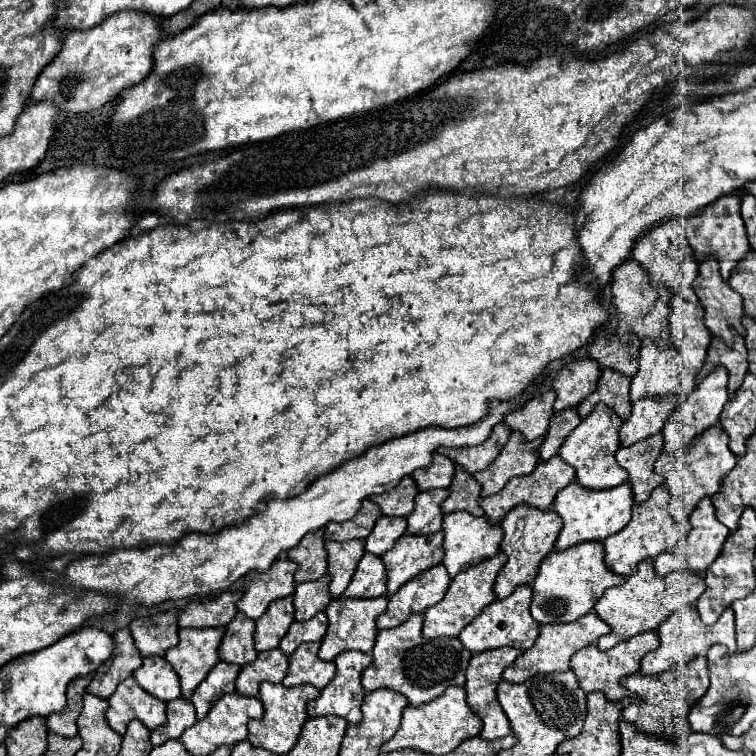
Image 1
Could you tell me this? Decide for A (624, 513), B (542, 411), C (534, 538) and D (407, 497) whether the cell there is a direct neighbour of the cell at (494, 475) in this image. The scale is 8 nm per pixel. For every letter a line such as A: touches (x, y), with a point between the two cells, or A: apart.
A: apart
B: touches (524, 436)
C: apart
D: apart

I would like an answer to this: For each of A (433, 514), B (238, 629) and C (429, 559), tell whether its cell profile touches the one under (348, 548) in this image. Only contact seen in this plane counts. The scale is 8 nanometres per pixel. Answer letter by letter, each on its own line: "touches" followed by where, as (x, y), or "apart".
A: apart
B: apart
C: apart

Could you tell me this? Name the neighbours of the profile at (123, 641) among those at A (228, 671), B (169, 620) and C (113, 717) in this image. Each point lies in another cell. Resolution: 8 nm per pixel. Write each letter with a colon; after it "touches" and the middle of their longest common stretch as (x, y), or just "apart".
A: apart
B: touches (134, 642)
C: touches (118, 684)

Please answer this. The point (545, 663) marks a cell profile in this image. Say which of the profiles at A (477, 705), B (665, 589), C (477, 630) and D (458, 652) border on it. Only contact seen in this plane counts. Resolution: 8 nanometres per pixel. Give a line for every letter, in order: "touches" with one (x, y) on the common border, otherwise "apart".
A: touches (510, 664)
B: touches (605, 622)
C: touches (535, 639)
D: apart

